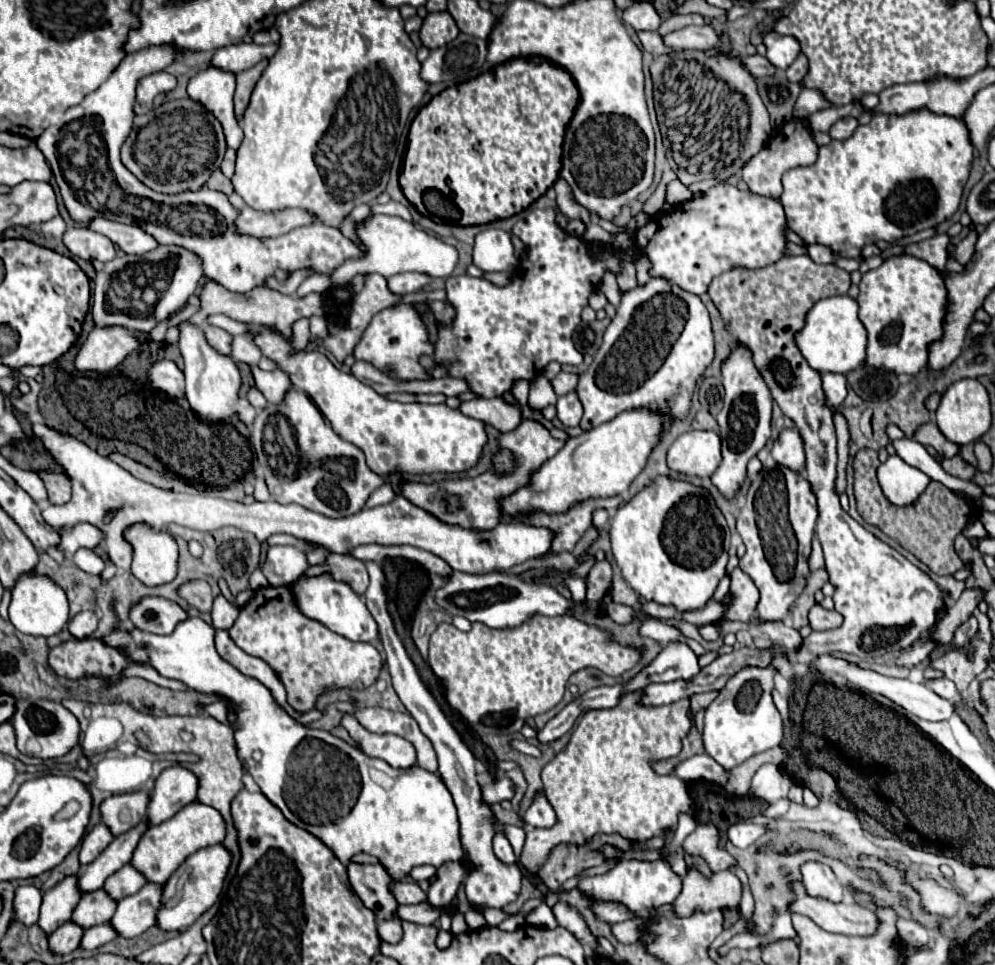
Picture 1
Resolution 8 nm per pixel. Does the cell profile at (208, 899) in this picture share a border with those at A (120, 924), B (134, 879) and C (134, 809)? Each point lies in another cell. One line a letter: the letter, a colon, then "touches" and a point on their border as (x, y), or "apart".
A: touches (156, 913)
B: apart
C: apart

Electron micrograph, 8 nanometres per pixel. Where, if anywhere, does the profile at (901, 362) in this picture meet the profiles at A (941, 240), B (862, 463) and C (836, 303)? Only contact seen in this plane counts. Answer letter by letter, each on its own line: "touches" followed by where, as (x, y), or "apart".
A: touches (924, 260)
B: apart
C: touches (864, 328)

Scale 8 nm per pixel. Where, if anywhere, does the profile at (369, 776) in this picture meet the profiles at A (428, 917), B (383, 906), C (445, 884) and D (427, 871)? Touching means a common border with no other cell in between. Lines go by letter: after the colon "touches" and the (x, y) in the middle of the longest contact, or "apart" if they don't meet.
A: apart
B: touches (385, 870)
C: touches (448, 862)
D: touches (422, 864)

